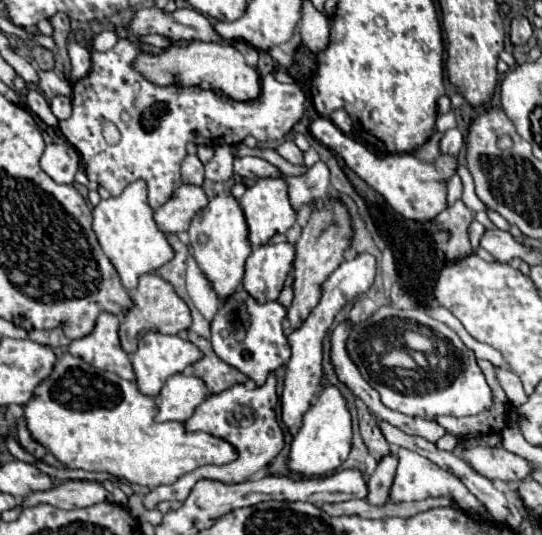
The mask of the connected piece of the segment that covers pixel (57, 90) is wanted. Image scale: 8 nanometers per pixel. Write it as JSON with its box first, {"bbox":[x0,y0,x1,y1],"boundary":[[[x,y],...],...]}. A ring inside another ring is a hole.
{"bbox":[37,70,71,100],"boundary":[[[39,70],[37,86],[49,100],[55,96],[71,96],[71,84],[65,78],[57,76],[53,70]]]}

